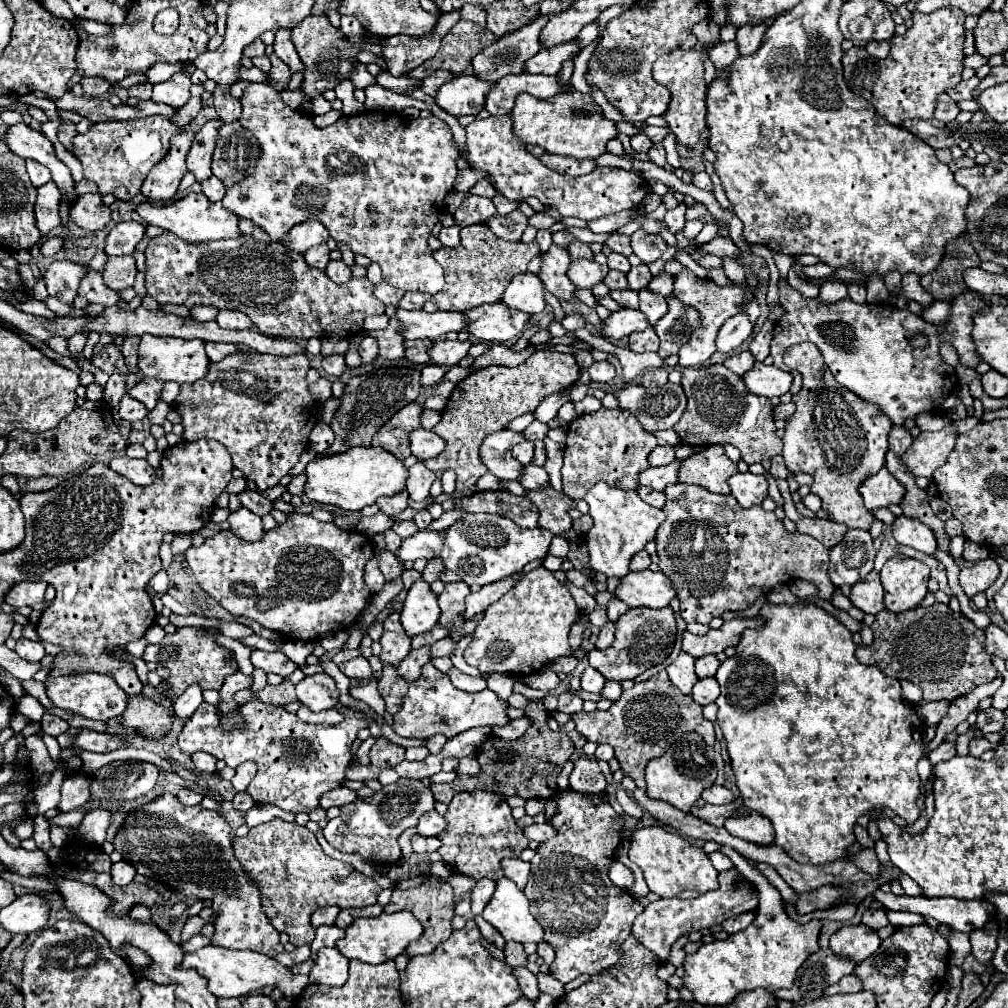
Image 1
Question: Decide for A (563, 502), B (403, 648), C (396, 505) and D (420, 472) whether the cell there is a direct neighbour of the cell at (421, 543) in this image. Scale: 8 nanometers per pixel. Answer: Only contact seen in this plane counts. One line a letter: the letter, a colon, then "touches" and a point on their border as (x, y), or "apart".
A: touches (547, 530)
B: apart
C: apart
D: apart

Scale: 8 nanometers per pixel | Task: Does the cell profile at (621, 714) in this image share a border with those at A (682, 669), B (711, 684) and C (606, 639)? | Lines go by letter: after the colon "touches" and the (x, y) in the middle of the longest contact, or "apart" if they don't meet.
A: touches (675, 685)
B: touches (695, 701)
C: apart

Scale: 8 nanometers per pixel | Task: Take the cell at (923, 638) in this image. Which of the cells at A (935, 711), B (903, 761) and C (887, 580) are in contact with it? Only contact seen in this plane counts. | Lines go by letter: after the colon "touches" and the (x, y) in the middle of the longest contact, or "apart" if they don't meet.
A: touches (937, 699)
B: touches (874, 665)
C: touches (902, 612)

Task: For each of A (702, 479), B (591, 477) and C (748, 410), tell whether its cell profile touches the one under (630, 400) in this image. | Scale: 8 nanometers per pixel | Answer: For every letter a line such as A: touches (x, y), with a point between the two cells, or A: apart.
A: apart
B: touches (636, 421)
C: touches (685, 405)

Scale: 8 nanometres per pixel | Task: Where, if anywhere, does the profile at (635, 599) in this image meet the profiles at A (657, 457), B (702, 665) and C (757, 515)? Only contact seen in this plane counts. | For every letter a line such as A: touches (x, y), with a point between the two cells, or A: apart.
A: apart
B: apart
C: touches (670, 581)

